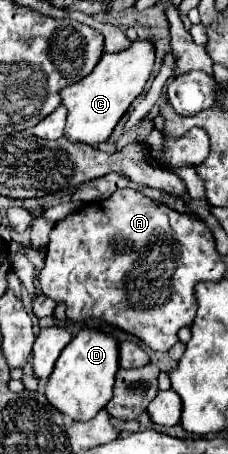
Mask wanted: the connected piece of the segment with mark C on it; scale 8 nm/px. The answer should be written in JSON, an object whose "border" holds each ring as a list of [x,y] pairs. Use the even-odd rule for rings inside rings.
{"border":[[[136,40],[128,50],[122,50],[118,54],[104,54],[98,66],[92,74],[82,78],[80,82],[66,86],[60,92],[62,106],[58,106],[52,114],[48,114],[40,124],[34,126],[34,136],[46,138],[46,140],[58,140],[64,132],[64,136],[70,142],[82,142],[90,146],[98,146],[100,142],[106,142],[120,118],[126,114],[134,98],[138,98],[144,90],[144,84],[152,72],[154,66],[154,44],[150,40]],[[68,110],[68,120],[66,120]]]}

